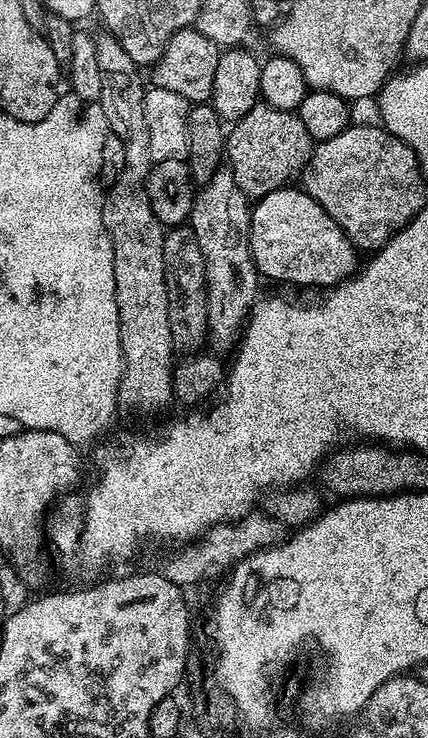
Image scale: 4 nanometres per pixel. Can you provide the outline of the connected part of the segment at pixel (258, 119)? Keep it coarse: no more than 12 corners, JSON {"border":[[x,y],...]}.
{"border":[[257,102],[231,125],[226,164],[259,198],[310,162],[299,111]]}

